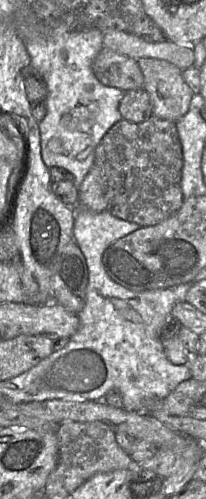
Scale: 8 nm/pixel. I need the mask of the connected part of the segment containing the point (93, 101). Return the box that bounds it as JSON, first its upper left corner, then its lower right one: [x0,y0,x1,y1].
[25,25,124,187]

